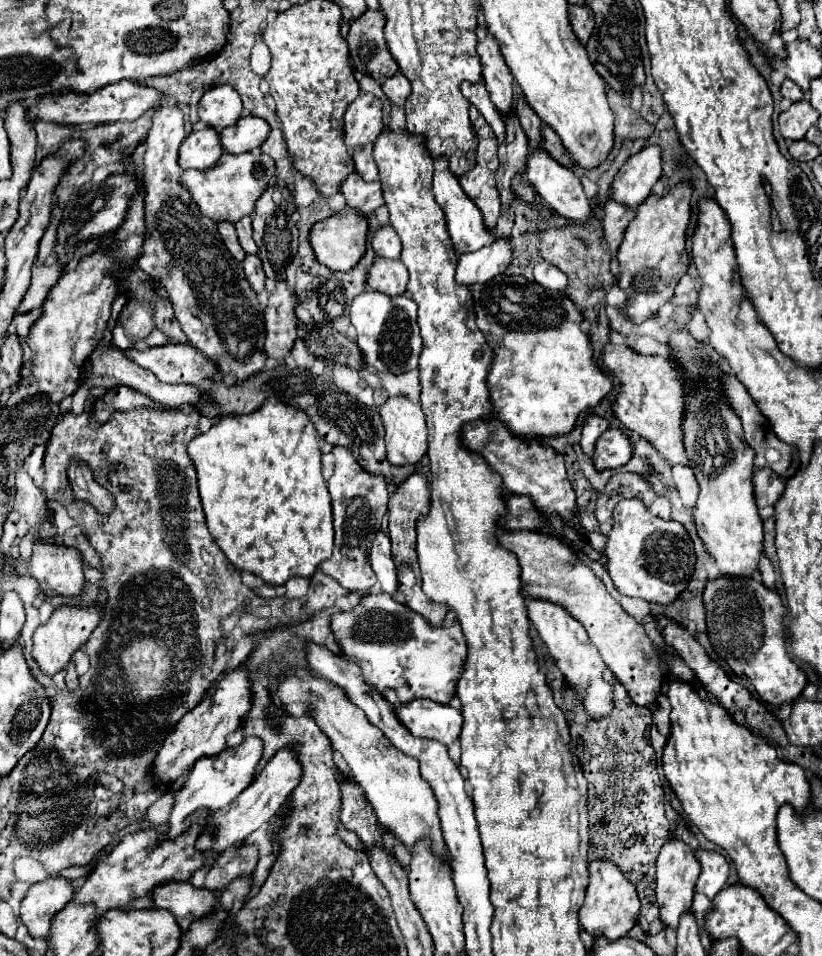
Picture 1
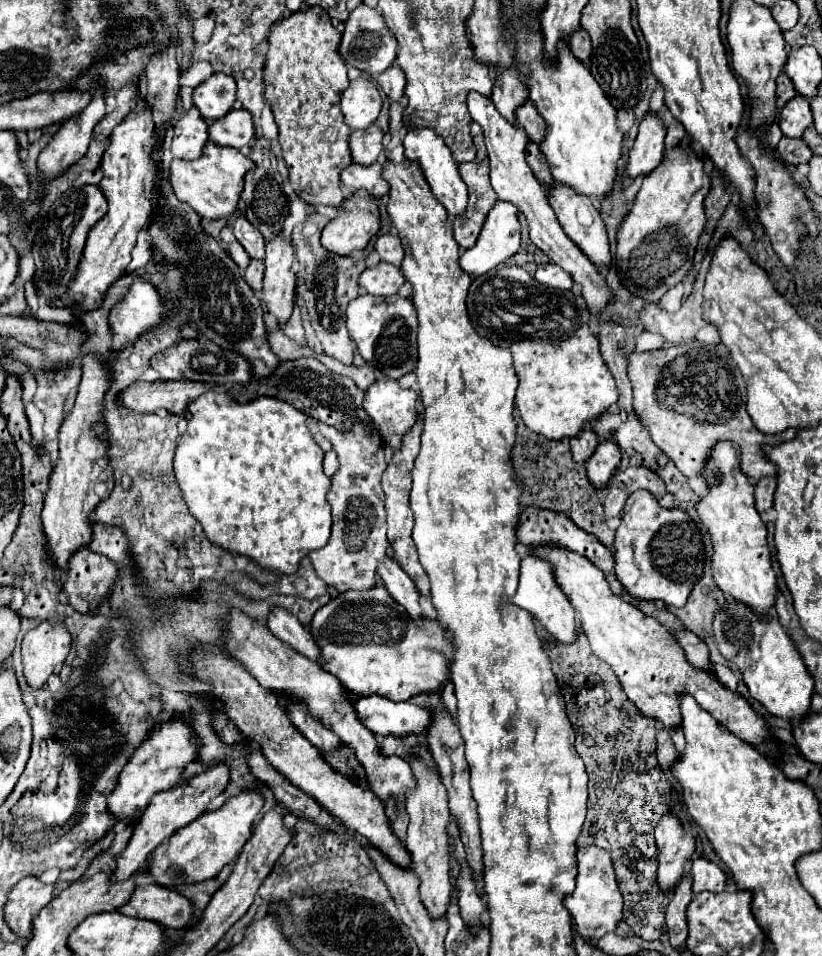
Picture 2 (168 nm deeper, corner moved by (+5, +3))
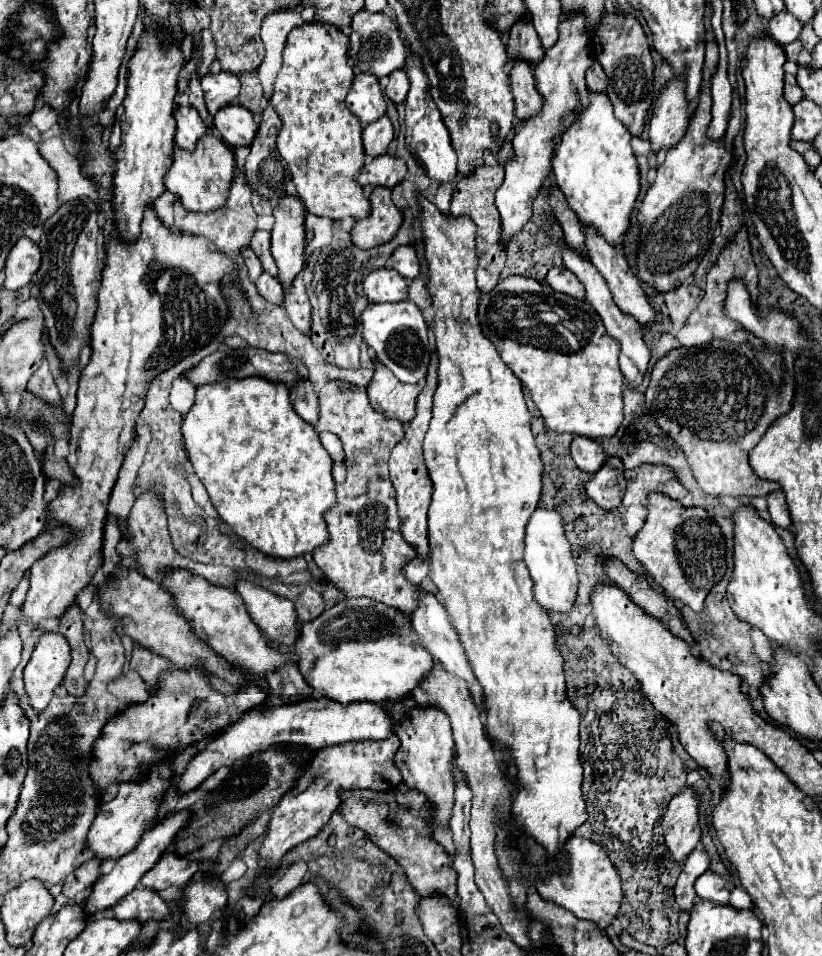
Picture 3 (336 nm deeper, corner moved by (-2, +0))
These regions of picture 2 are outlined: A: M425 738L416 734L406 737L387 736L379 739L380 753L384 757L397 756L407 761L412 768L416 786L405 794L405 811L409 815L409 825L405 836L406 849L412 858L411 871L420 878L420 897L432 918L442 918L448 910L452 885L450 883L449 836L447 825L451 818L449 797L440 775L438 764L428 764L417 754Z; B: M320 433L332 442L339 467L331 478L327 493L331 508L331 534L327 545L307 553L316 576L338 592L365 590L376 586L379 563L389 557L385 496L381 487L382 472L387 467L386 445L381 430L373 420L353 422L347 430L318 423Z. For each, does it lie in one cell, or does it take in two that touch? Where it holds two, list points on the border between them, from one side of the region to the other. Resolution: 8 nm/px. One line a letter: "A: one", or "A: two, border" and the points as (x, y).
A: one
B: one

